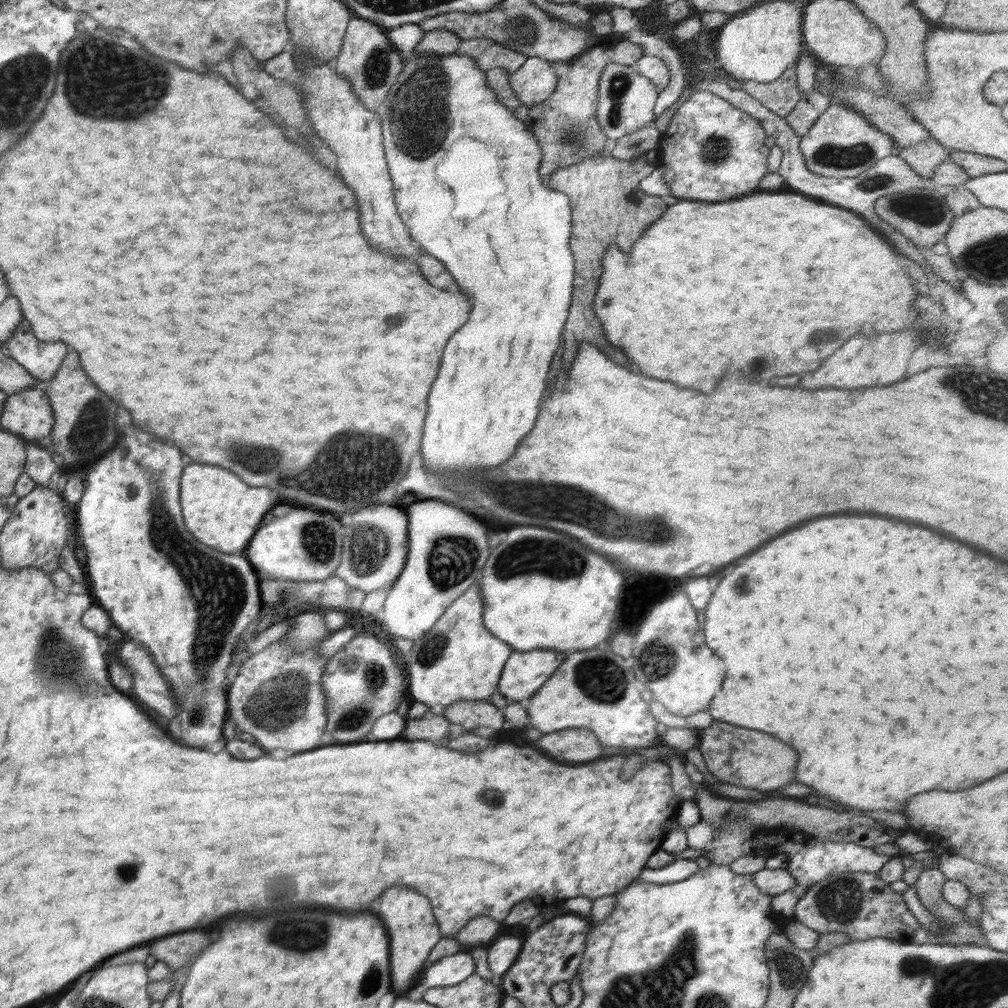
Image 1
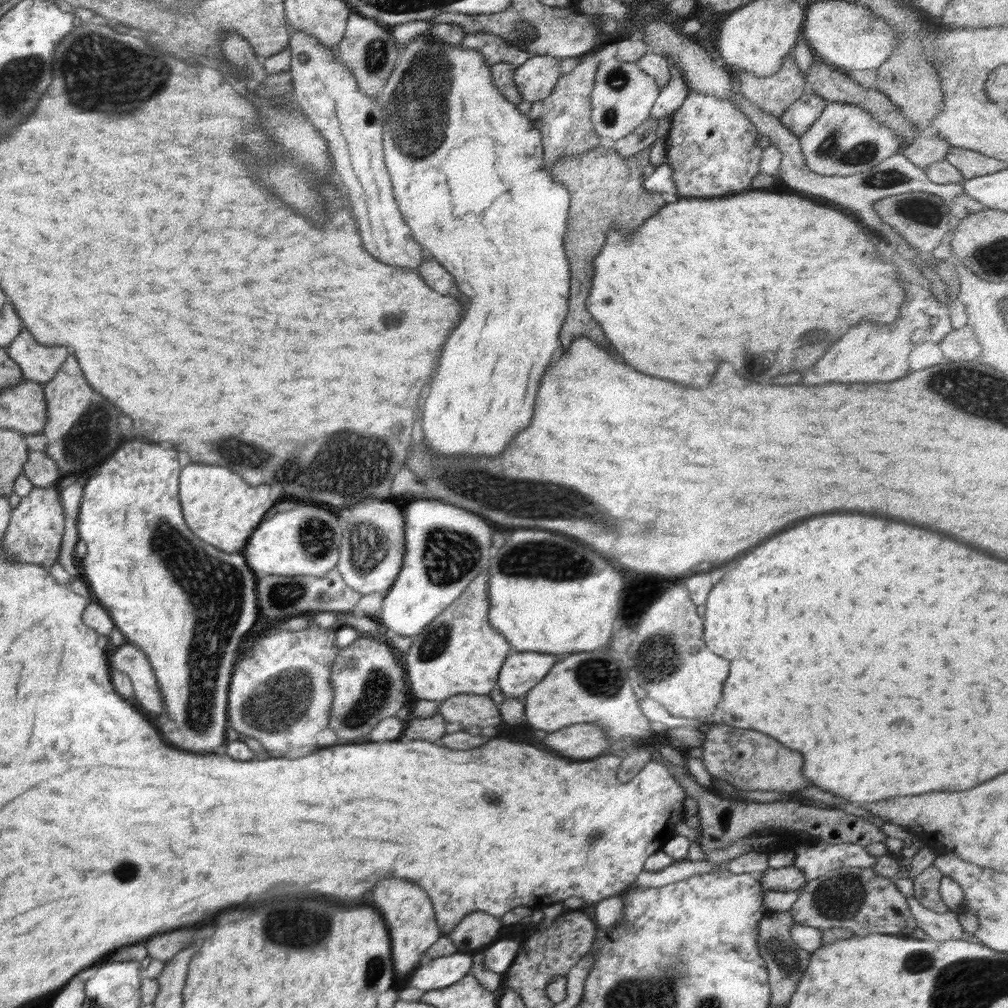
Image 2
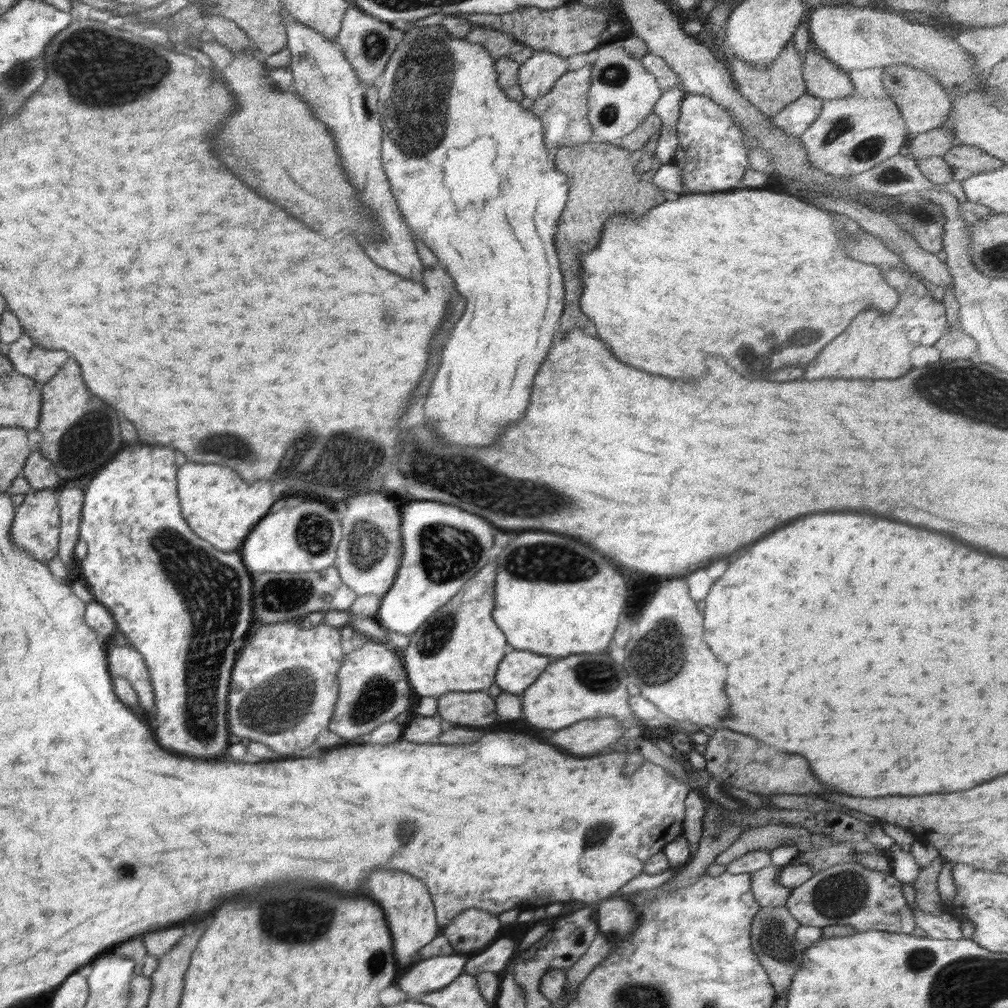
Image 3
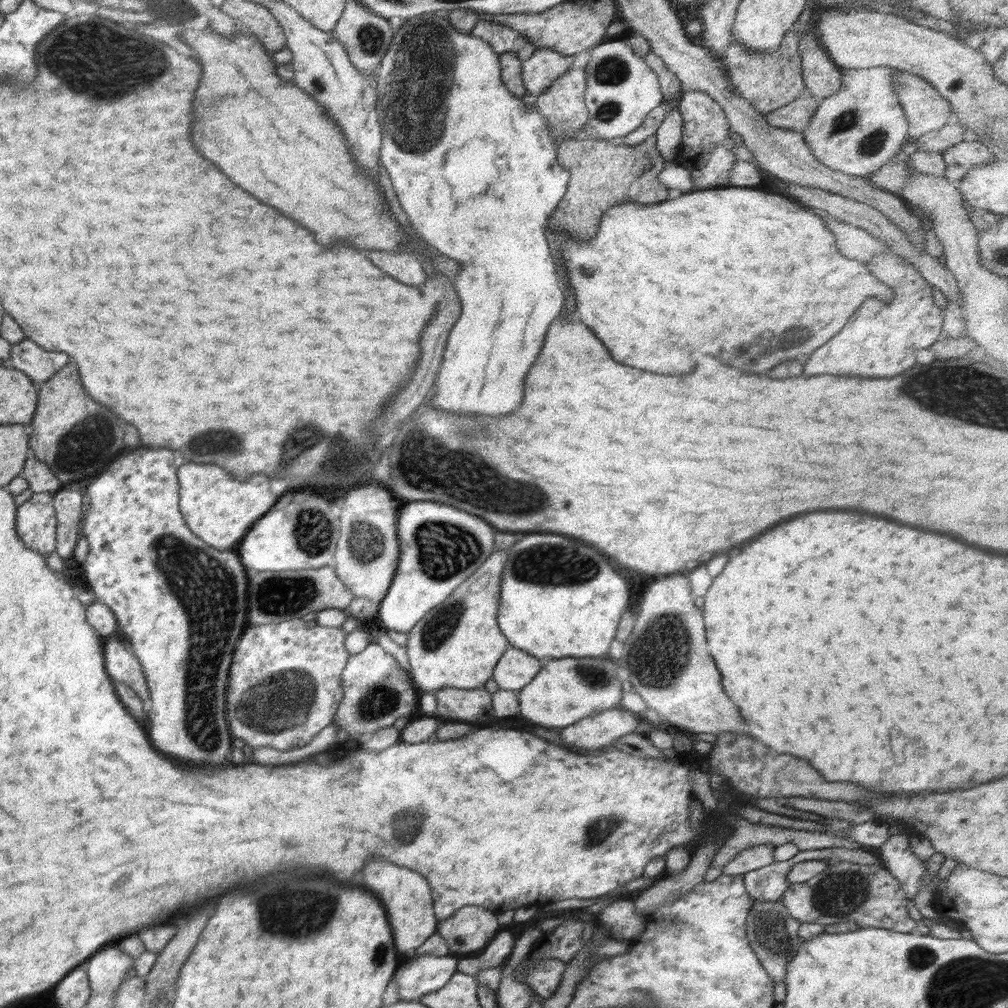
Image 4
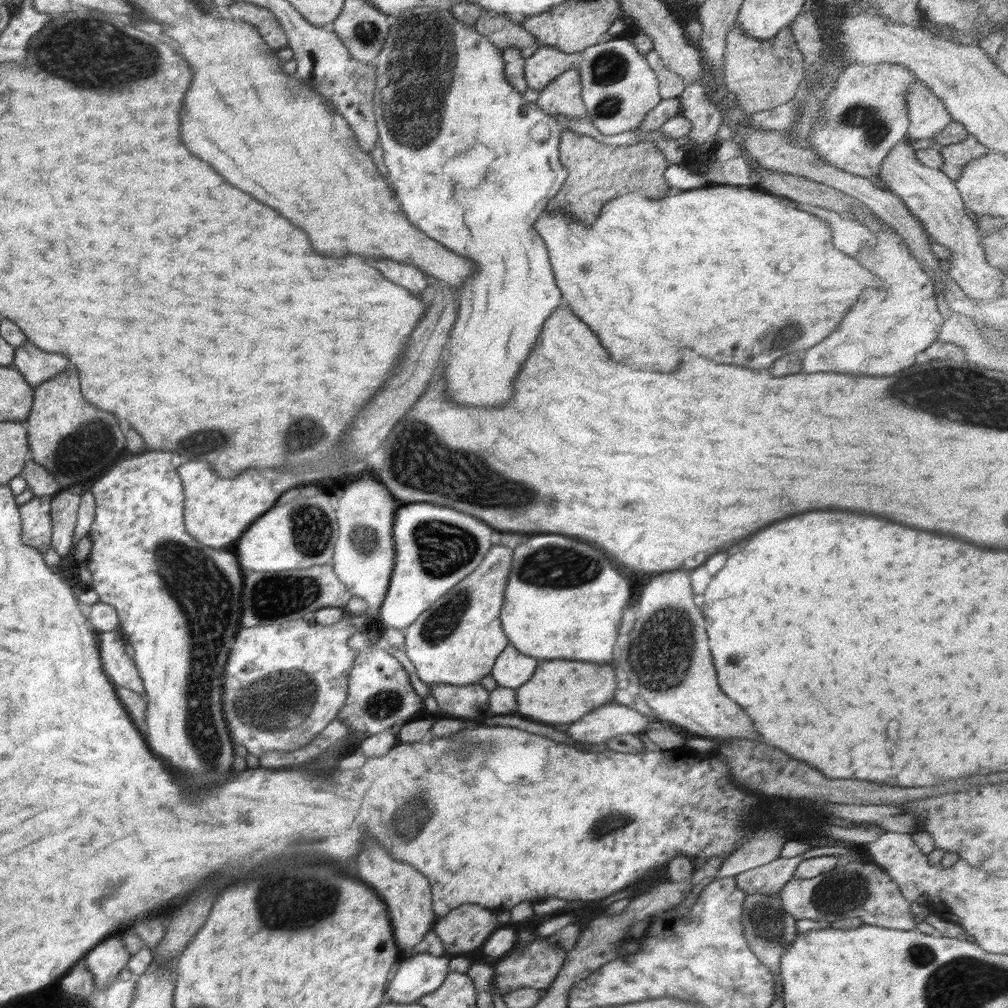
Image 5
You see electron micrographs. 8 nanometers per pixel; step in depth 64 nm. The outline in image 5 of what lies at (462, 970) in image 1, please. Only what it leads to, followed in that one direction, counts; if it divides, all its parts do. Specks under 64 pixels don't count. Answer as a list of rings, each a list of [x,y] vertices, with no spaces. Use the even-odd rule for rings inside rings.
[[[420,953],[397,963],[380,1004],[416,1003],[422,996],[435,992],[451,972],[448,962],[450,956]]]

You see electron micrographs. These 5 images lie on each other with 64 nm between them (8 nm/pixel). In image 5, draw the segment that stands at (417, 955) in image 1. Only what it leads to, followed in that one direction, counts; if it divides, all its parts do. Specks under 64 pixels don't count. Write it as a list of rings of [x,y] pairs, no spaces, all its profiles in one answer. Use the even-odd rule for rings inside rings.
[[[368,840],[364,846],[364,852],[358,858],[358,874],[386,904],[398,949],[416,946],[432,930],[438,917],[433,911],[431,886],[428,880],[420,872],[416,872],[410,864],[392,860],[388,852],[382,852],[378,844]]]

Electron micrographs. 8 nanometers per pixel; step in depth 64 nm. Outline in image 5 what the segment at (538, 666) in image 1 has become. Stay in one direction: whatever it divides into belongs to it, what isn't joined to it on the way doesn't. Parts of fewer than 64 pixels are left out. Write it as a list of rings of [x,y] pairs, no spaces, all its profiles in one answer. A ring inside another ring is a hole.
[[[509,644],[496,658],[490,674],[499,686],[516,689],[532,678],[536,668],[536,657],[528,656]]]

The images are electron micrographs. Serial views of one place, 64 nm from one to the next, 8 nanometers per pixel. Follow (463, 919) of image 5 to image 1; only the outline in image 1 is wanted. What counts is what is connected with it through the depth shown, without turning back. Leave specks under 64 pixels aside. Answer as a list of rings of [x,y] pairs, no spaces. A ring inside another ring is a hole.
[[[476,916],[454,938],[460,943],[460,950],[469,952],[472,947],[487,946],[496,940],[500,923],[501,921],[494,920],[490,916]]]

